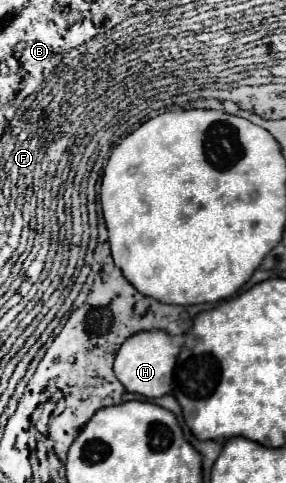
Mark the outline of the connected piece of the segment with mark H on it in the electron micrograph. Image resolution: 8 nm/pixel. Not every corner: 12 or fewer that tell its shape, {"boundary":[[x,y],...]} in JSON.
{"boundary":[[142,330],[120,346],[114,374],[128,392],[172,392],[180,344]]}

